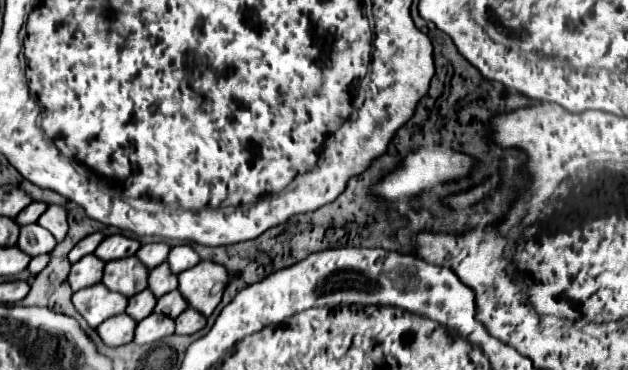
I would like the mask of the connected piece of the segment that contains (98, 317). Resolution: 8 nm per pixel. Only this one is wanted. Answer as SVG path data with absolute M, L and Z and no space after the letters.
M100 282L94 286L88 286L72 296L74 308L82 314L82 318L88 322L90 328L98 328L104 320L124 314L128 306L128 298L122 294L110 292Z

